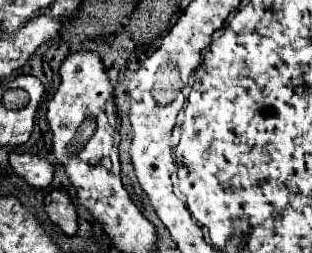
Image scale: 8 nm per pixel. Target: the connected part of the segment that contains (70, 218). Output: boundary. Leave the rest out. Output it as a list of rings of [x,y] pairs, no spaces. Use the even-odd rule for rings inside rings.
[[[49,190],[45,196],[45,212],[67,234],[77,232],[77,208],[65,190]]]

